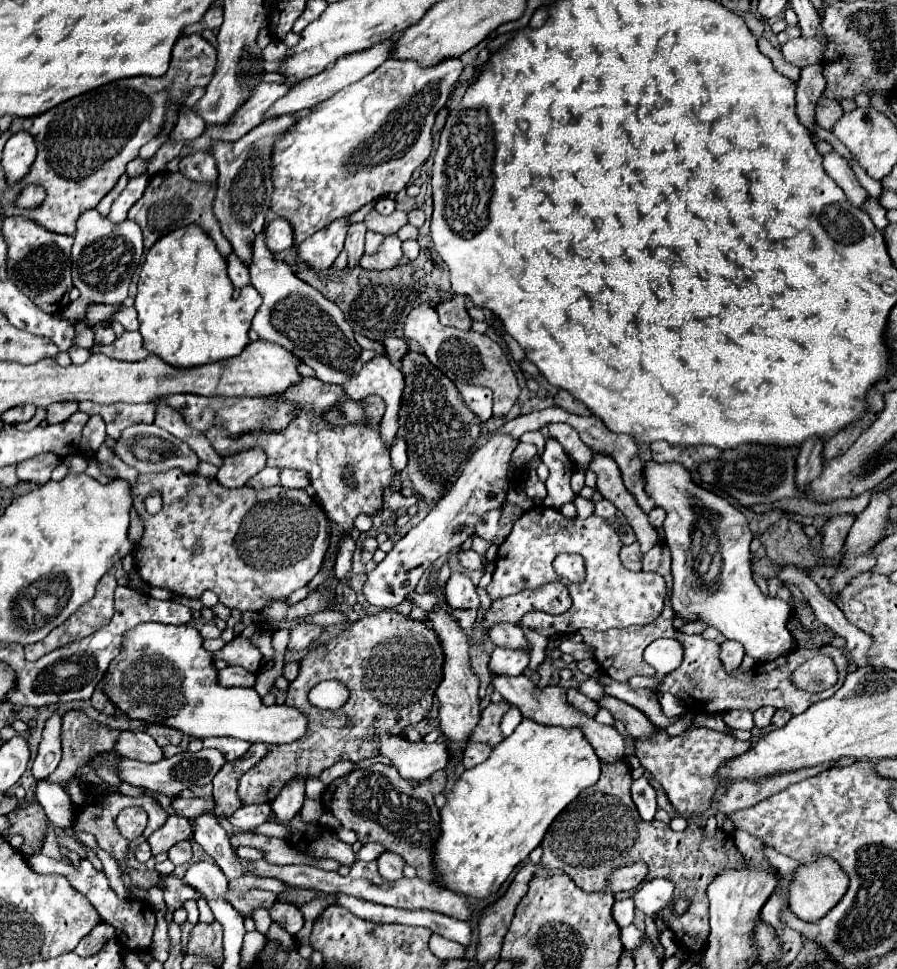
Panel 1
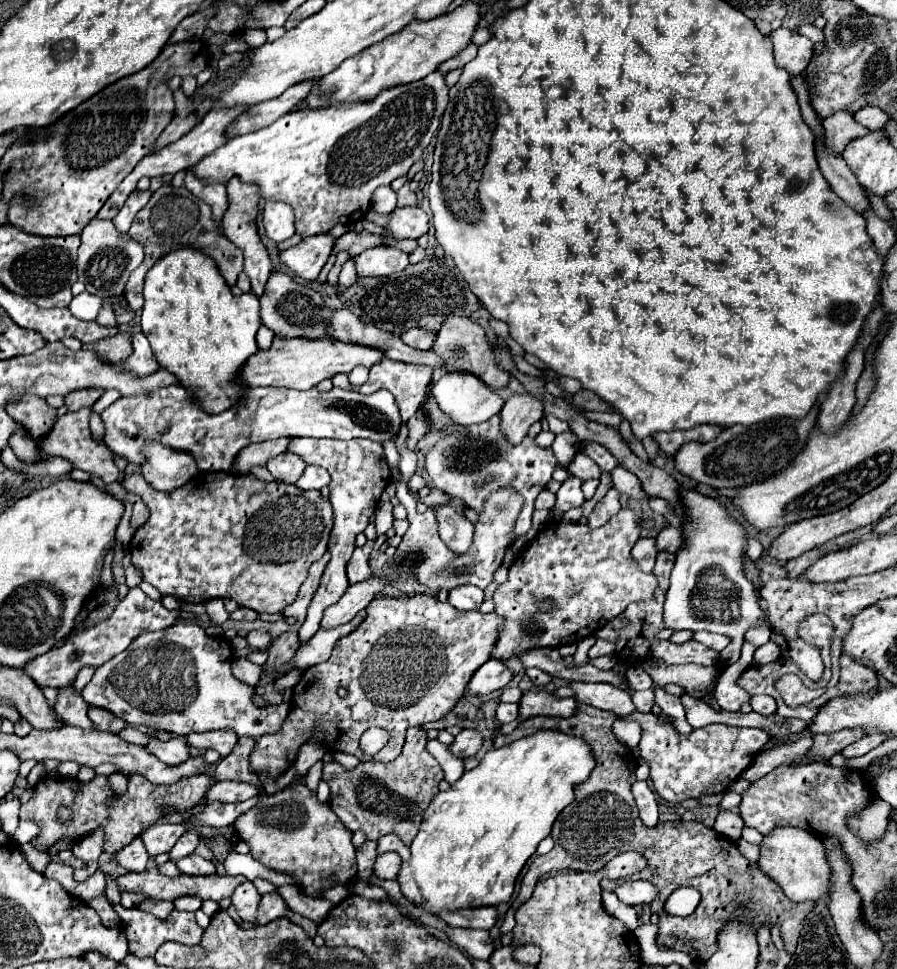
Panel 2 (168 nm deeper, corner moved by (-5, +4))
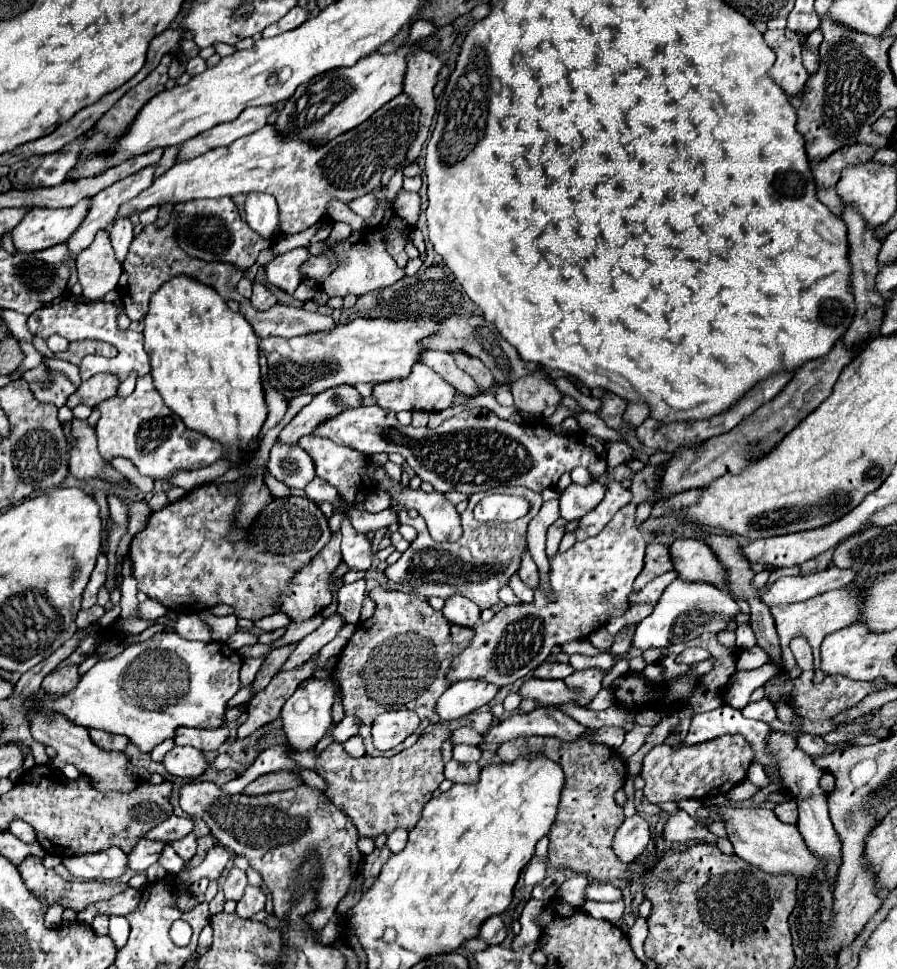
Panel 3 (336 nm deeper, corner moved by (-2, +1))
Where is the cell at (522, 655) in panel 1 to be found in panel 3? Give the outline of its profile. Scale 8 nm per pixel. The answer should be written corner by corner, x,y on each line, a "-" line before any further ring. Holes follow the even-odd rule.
460,680
456,684
452,684
438,700
438,714
442,720
456,720
456,718
462,718
466,714
470,714
472,710
488,704
496,694
498,694
498,686
496,684
488,684
486,680

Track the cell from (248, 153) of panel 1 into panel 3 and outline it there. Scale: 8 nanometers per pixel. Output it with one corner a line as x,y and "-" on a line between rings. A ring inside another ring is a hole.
252,280
252,290
254,292
252,292
250,302
256,310
268,310
270,306
276,304
276,296
264,284
260,284
258,280

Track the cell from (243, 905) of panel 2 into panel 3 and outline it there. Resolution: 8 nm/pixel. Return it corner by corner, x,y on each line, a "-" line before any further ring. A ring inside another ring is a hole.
230,868
228,878
226,878
224,886
222,886
226,900
234,900
234,902
238,902
238,900
242,898
242,894
244,894
246,886
248,886
248,882
246,882
246,874
244,874
242,870
238,870
238,868

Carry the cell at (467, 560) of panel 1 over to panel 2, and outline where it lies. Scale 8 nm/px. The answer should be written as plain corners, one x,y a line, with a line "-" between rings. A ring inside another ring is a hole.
451,505
433,507
439,521
439,535
455,553
465,553
473,543
473,523

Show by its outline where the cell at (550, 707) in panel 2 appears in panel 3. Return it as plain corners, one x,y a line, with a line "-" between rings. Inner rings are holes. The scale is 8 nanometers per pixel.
603,688
597,696
585,708
593,711
601,711
609,708
616,703
613,689

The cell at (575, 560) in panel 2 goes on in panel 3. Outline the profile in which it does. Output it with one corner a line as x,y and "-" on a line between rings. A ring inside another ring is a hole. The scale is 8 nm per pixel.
630,502
614,514
600,534
576,542
566,552
556,552
550,558
548,572
554,600
546,600
538,590
536,602
504,606
490,622
478,624
472,644
452,662
448,680
454,684
466,678
480,678
502,688
532,674
536,664
542,664
554,646
582,640
602,628
610,618
622,616
628,610
632,584
644,564
646,542
634,522
634,514
636,504

